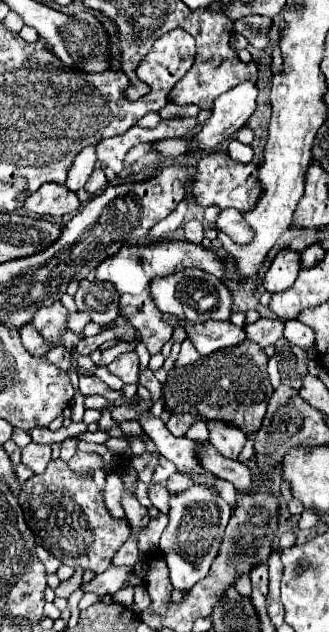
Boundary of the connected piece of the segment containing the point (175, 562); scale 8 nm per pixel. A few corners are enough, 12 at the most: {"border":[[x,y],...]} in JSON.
{"border":[[209,487],[171,497],[161,535],[171,583],[207,577],[231,507]]}

